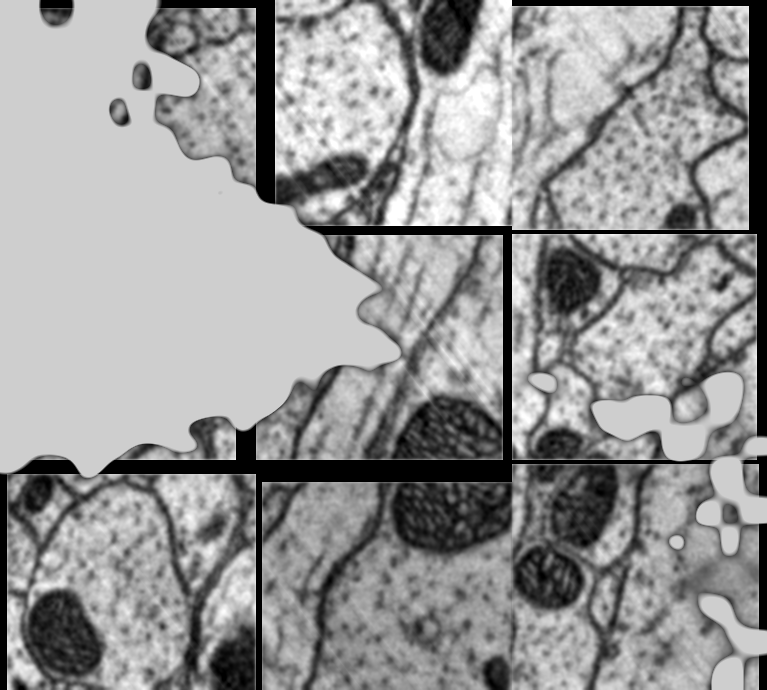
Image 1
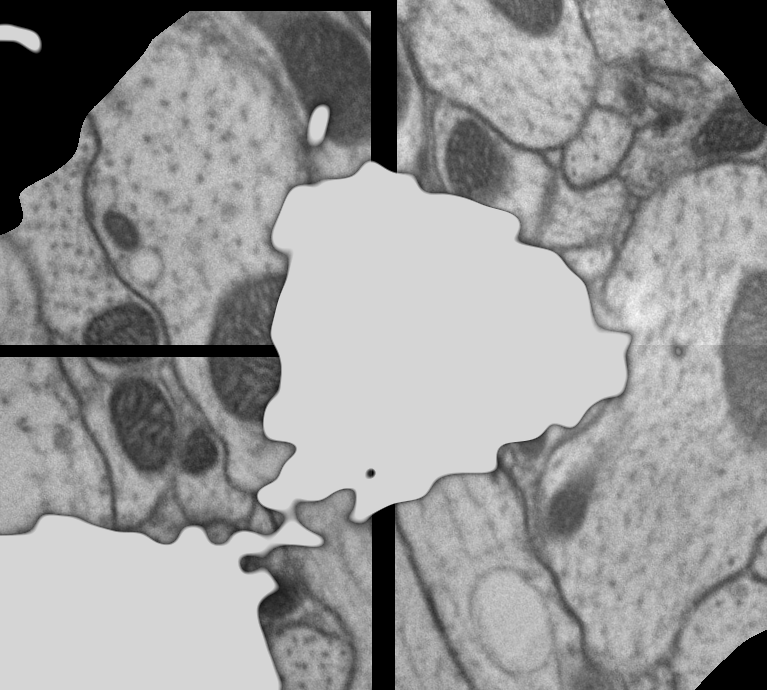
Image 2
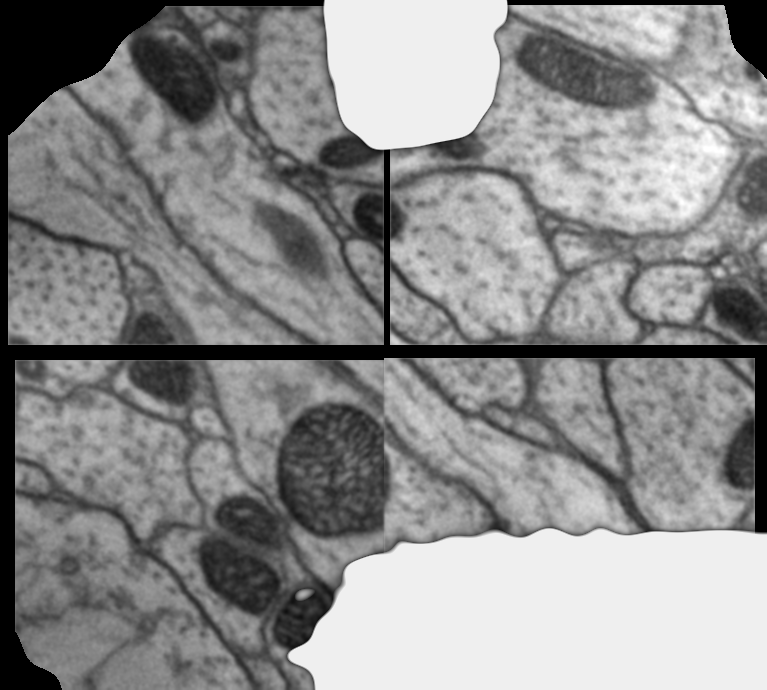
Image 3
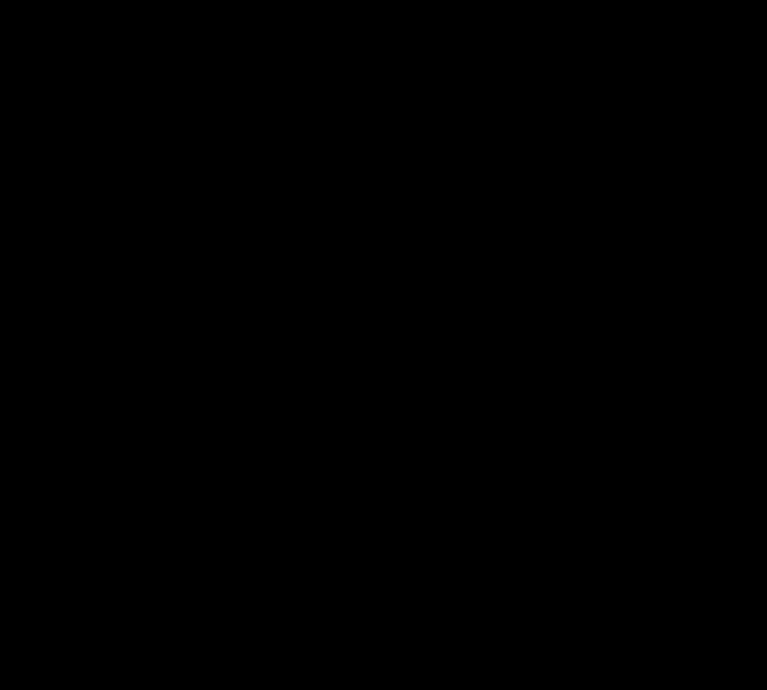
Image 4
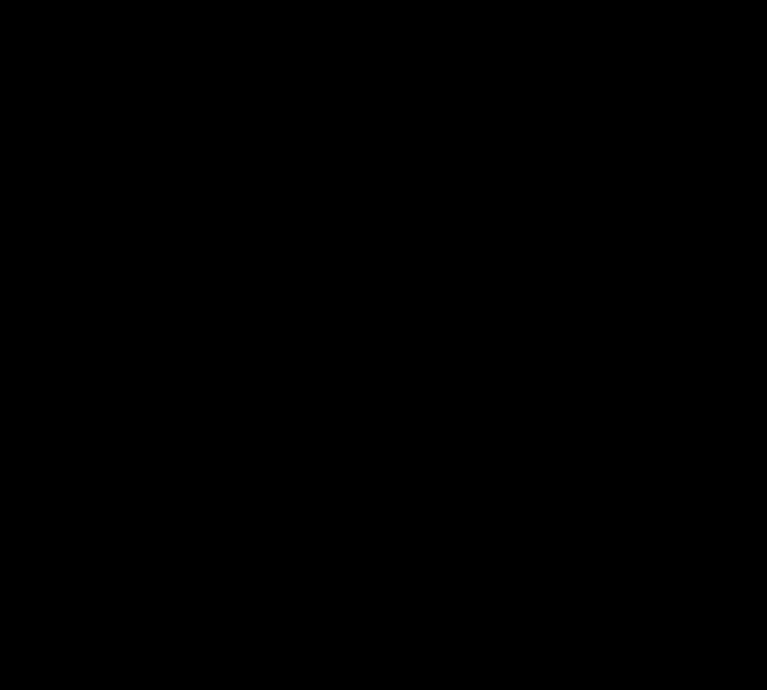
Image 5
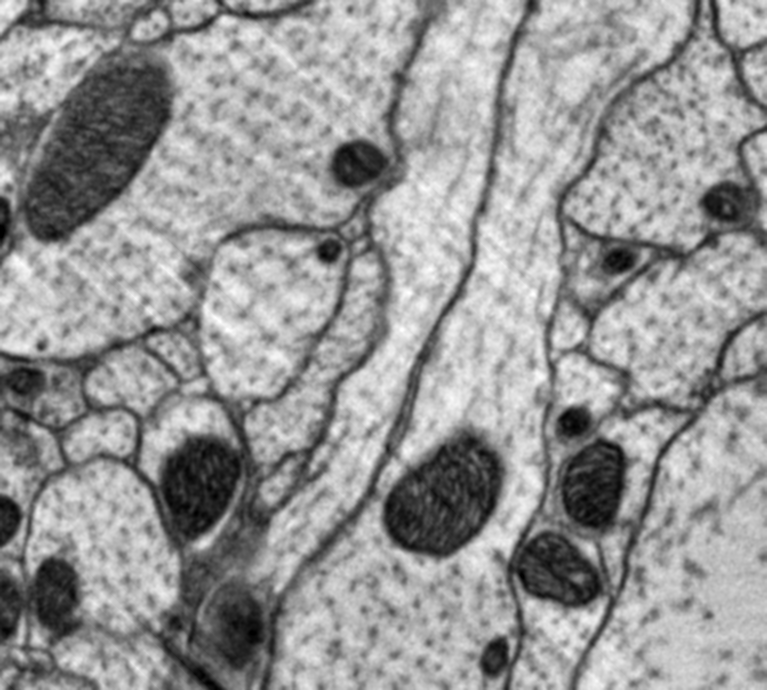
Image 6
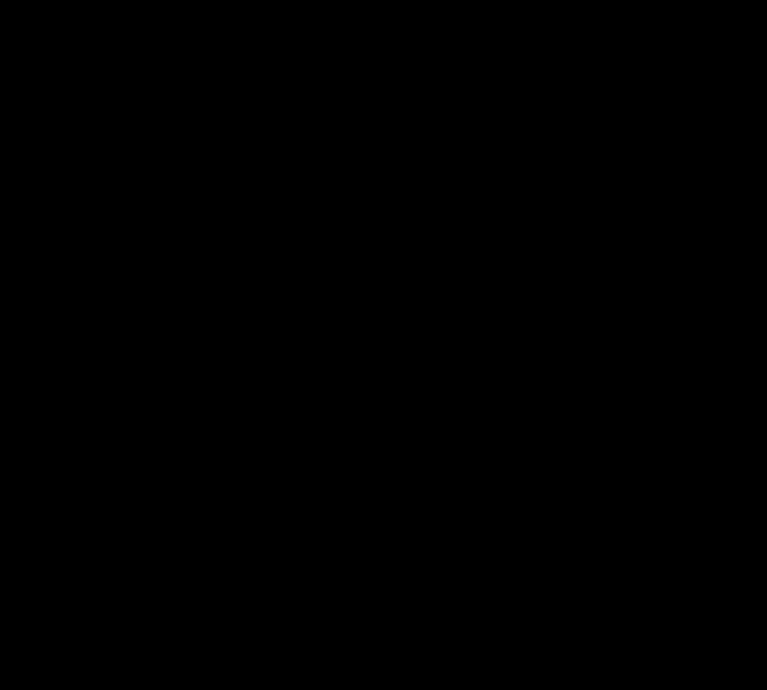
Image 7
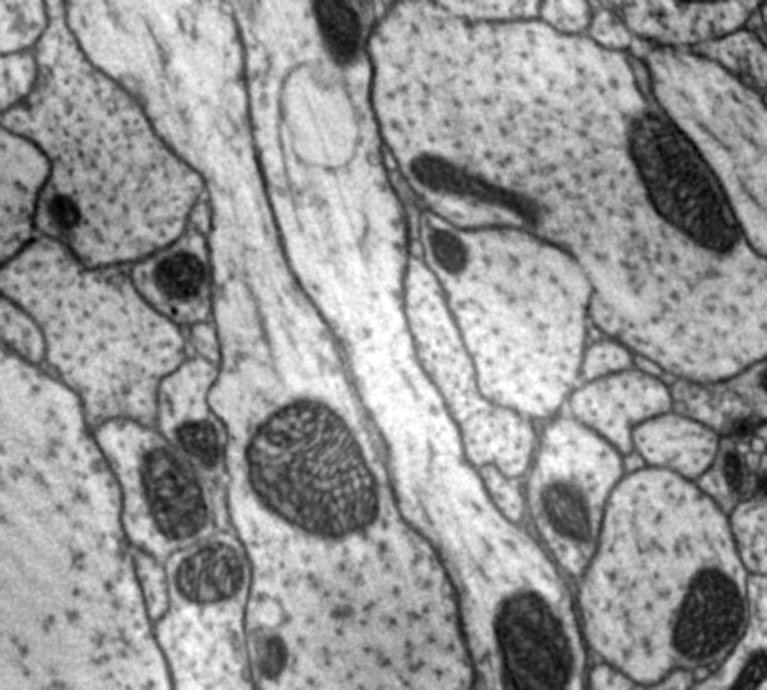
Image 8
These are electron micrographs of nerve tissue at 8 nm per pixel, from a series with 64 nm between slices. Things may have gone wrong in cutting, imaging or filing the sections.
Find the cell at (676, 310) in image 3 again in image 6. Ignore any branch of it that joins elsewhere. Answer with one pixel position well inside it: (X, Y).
(113, 432)

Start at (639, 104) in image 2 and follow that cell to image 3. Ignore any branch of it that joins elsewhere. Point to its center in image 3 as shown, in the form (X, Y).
(738, 312)

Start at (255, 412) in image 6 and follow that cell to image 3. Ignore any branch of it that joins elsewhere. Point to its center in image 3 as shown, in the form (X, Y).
(472, 382)

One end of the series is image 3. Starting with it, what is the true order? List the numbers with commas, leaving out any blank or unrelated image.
3, 1, 8, 2, 6

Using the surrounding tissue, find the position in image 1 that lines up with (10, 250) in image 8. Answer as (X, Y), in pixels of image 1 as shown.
(746, 253)

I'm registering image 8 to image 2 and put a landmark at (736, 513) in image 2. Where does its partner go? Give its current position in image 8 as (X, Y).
(564, 66)

